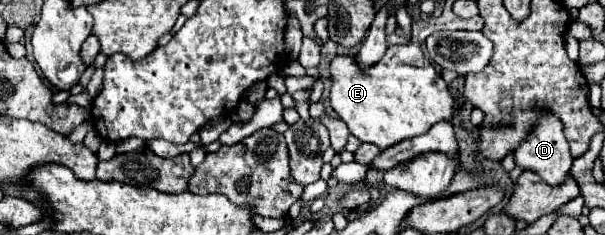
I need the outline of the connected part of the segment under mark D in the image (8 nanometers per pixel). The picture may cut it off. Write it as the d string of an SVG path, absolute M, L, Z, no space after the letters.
M540 109L540 115L536 117L536 123L532 125L530 135L526 135L526 139L514 151L514 161L516 161L518 167L538 173L542 177L542 181L548 183L548 185L552 185L552 187L564 183L564 179L570 173L572 161L574 161L572 155L570 155L568 141L566 141L564 133L562 133L562 127L564 125L562 125L562 121L556 115L552 115L546 109Z

